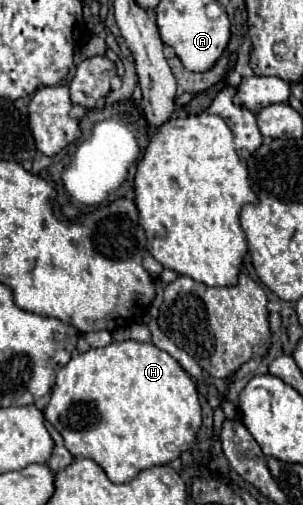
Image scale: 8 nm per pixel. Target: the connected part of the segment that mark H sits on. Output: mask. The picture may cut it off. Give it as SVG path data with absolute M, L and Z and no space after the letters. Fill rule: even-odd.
M123 341L123 343L111 343L107 347L101 347L101 349L91 349L87 353L77 353L71 357L71 361L61 367L61 371L57 373L57 381L53 385L53 391L51 391L51 399L49 399L49 405L45 409L45 419L63 435L65 439L65 447L67 451L73 455L73 457L87 457L87 459L93 459L105 473L107 477L113 481L113 483L127 483L131 481L139 471L143 469L151 469L151 467L157 467L157 465L165 465L173 459L177 459L183 449L195 439L199 427L201 427L201 405L199 405L199 395L197 395L197 387L195 383L191 381L191 377L187 375L187 371L165 351L157 349L153 343L139 343L139 341Z

